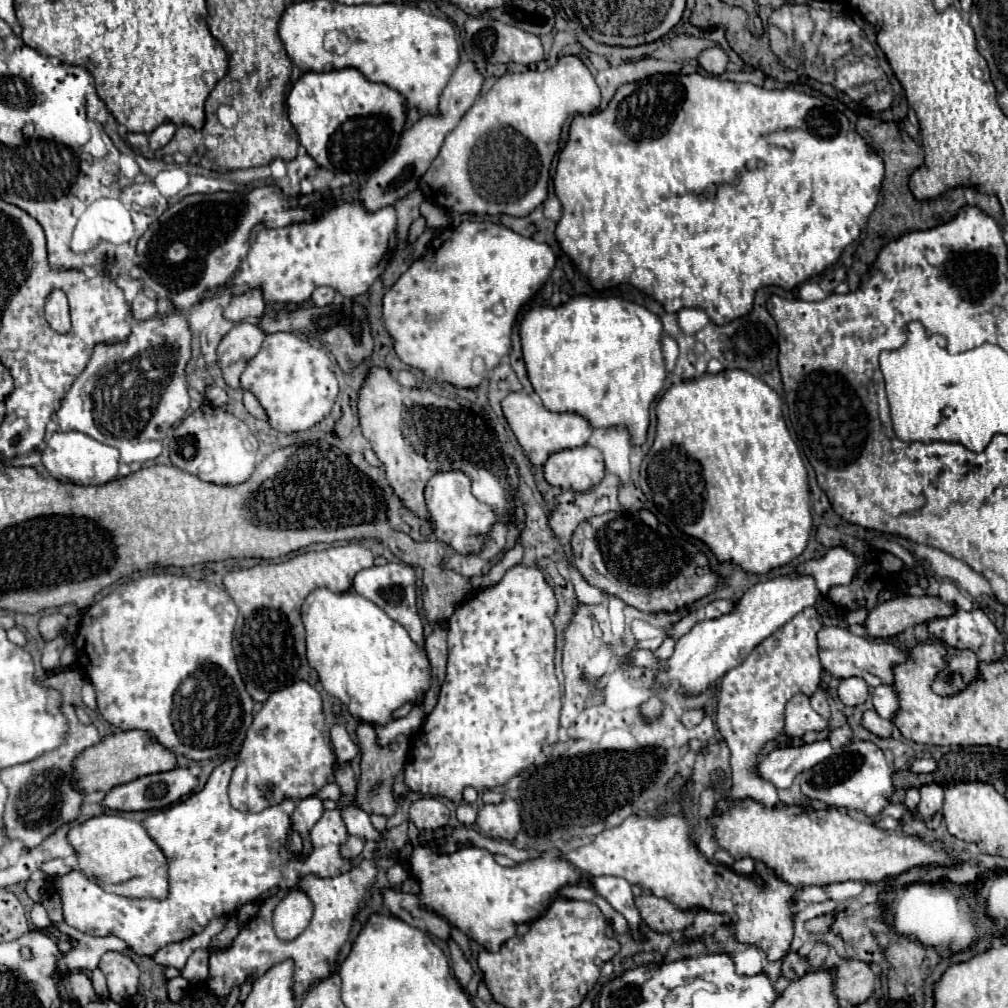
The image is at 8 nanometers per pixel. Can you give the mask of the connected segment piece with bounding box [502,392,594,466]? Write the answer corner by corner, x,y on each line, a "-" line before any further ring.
524,392
508,394
502,400
502,410
504,410
504,416
508,420
508,426
512,428
514,436
518,438
518,442
524,448
524,454
532,466
544,464
548,454
552,454
552,452
558,452
564,448
584,446
594,432
592,424
584,416
574,414
574,412
562,412
562,414
550,412
548,408
544,408
540,402
536,402
532,396
528,396

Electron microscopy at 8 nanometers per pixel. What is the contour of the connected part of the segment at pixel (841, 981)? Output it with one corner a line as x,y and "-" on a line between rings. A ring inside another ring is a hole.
846,960
834,968
836,996
850,1002
852,1006
866,1002
876,990
880,990
880,980
872,968
862,960

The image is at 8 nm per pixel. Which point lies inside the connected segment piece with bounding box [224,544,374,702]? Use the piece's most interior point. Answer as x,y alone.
269,645

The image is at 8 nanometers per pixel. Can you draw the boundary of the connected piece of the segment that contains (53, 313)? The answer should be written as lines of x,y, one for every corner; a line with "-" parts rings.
54,290
50,294
50,298
46,300
44,312
46,312
46,320
56,332
66,334
70,330
70,310
68,310
68,300
62,294
62,290

